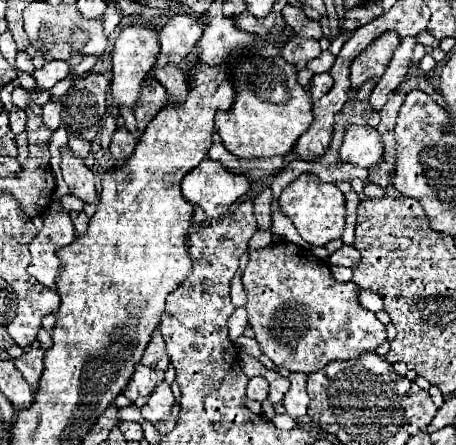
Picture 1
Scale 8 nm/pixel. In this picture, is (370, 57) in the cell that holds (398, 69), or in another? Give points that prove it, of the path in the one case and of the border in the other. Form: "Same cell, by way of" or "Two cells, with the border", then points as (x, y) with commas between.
Two cells, with the border (375, 84), (384, 76), (394, 51), (397, 49), (397, 46), (400, 46), (401, 38)

